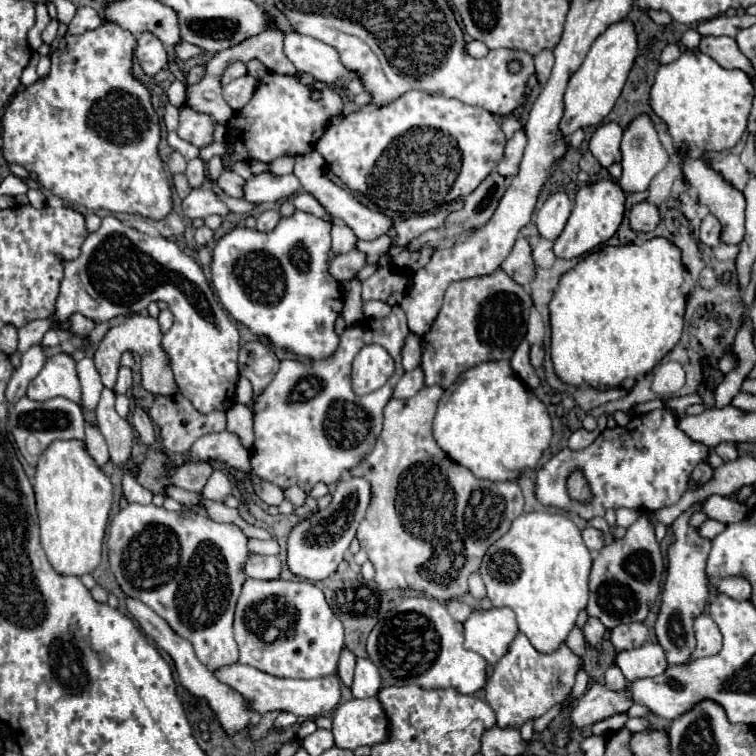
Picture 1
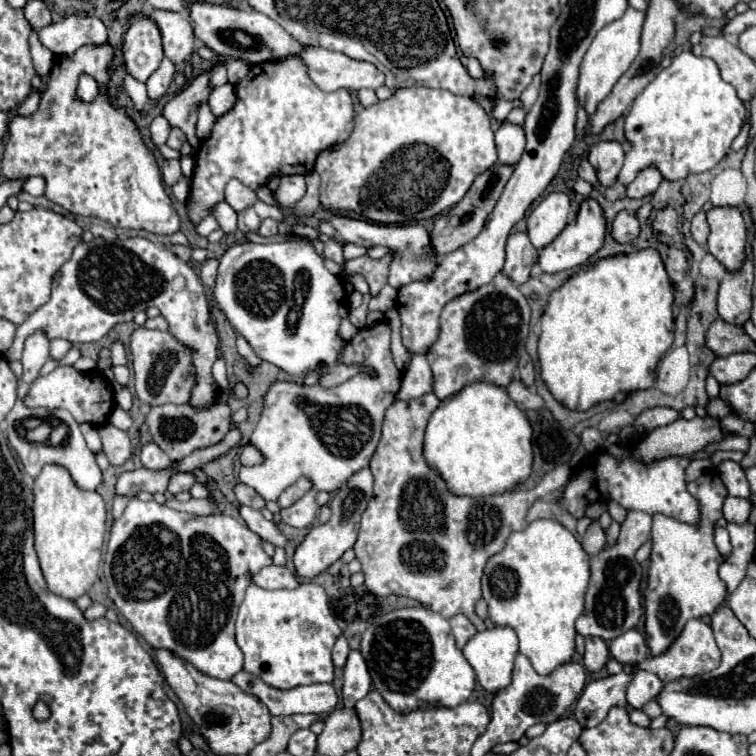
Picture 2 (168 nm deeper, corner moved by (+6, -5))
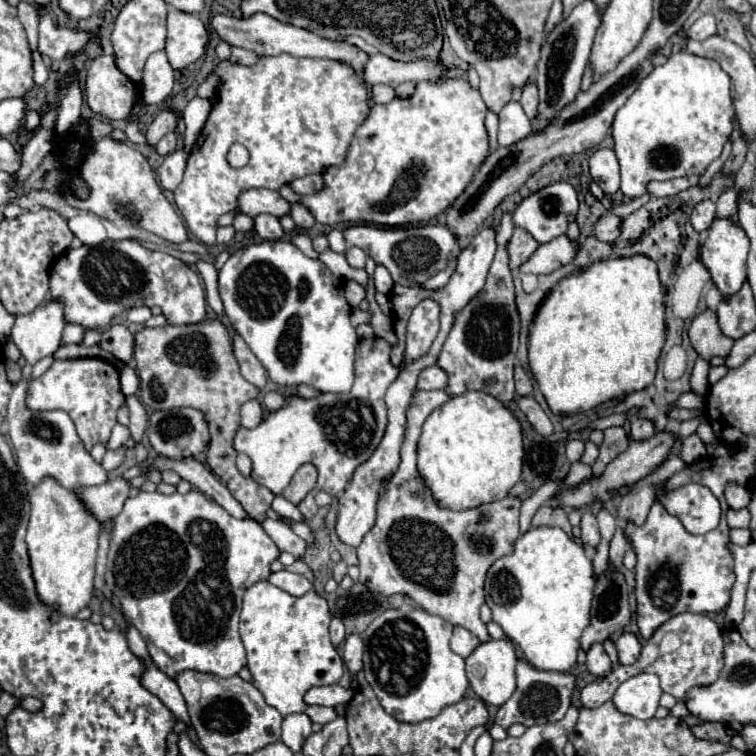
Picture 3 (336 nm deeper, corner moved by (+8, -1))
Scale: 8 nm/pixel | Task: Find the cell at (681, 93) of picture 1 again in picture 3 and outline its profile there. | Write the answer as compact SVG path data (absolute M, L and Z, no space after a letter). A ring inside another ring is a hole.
M678 51L668 57L668 61L656 67L626 101L626 105L616 113L612 123L614 151L620 163L622 185L620 191L626 197L640 197L646 193L648 181L668 181L674 177L694 177L704 175L706 167L720 157L724 143L730 139L734 129L734 105L730 97L730 77L722 67L706 57L692 55L688 51Z

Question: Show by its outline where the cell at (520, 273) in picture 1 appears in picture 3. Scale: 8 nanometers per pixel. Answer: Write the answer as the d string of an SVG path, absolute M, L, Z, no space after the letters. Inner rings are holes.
M516 227L512 239L506 245L506 251L510 257L510 269L518 269L522 263L526 263L536 249L538 249L538 243L534 241L534 237L530 237L526 229Z

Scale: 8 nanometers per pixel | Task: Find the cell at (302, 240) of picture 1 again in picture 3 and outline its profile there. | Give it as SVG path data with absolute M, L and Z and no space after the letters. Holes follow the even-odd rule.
M262 241L242 249L234 265L234 253L218 271L218 289L224 301L226 317L242 335L252 353L264 365L268 377L278 385L312 385L318 391L346 393L354 379L354 345L358 341L350 323L350 305L344 299L342 279L318 259L306 257L290 241Z

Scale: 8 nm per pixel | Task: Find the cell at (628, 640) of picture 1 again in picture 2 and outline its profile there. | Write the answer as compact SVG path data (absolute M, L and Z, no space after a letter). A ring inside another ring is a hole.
M630 629L612 641L610 653L622 665L638 665L648 657L648 647L644 637L636 629Z

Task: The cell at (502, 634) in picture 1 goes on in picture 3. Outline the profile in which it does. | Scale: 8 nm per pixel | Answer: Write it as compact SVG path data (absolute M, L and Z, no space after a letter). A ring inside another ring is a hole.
M510 639L484 641L470 653L470 657L466 657L466 675L468 675L468 681L474 689L474 693L486 705L494 705L494 707L504 705L510 699L510 695L514 693L514 689L516 689L514 667L516 667L516 653L514 653L514 645Z

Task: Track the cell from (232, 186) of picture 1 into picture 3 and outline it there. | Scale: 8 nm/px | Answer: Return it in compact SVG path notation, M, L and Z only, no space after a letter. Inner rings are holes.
M244 189L238 195L238 209L248 217L256 217L260 213L282 217L290 211L290 203L272 189Z

